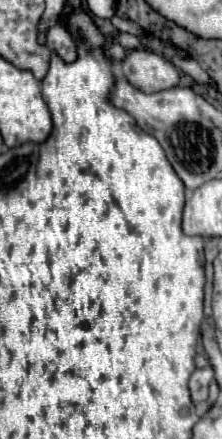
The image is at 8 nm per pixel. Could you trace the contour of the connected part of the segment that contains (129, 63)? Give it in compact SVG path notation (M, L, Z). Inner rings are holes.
M131 50L123 60L123 74L145 94L161 92L179 84L179 70L173 62L151 50Z

